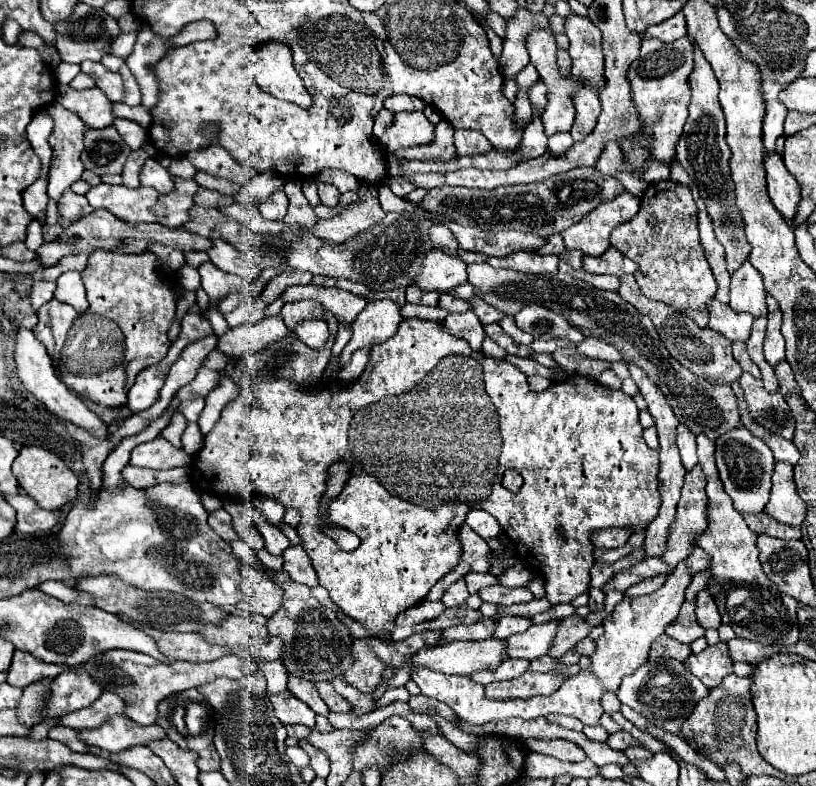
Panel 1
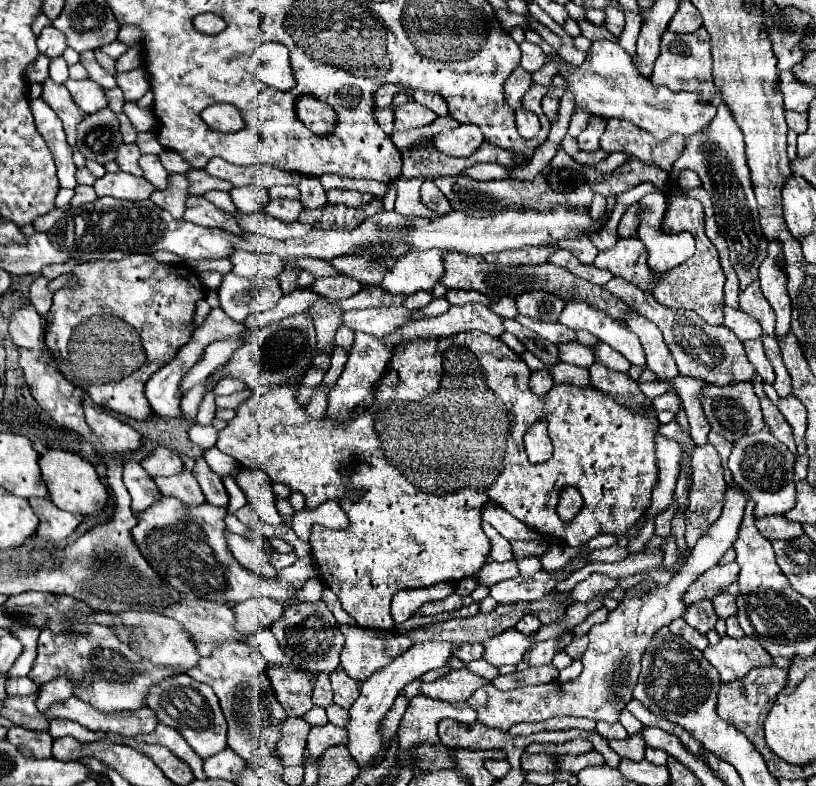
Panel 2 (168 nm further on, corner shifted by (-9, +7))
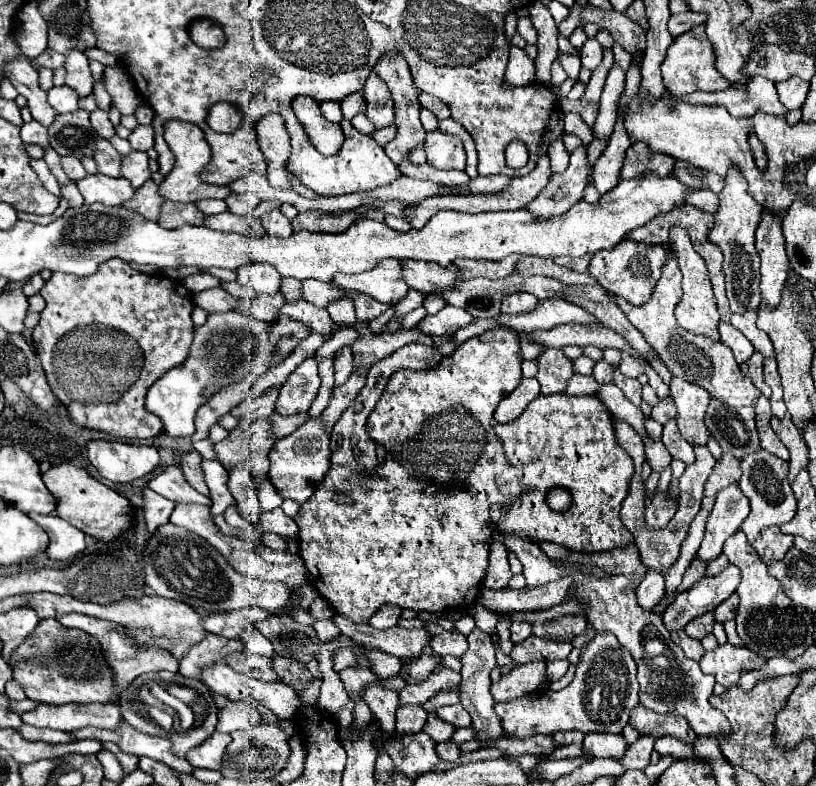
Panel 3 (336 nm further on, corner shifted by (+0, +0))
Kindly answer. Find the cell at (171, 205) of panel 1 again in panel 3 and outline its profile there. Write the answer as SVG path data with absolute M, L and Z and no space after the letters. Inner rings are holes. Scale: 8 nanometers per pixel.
M150 181L150 183L146 183L146 187L140 187L134 193L134 199L130 199L130 203L124 203L124 207L138 211L142 217L146 217L150 221L158 221L164 201L166 199L160 195L158 185L154 181Z

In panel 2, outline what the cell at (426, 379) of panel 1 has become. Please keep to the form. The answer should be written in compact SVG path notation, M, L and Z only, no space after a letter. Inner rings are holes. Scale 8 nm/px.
M463 332L451 338L433 338L433 340L413 340L407 344L401 344L395 348L395 354L389 362L389 368L385 372L385 376L381 378L379 386L375 388L375 404L373 408L369 408L367 412L351 412L349 418L345 422L335 422L331 418L319 418L319 420L311 420L307 416L307 412L297 404L295 400L295 388L287 388L287 386L279 386L273 388L261 396L253 394L251 398L247 398L243 402L241 408L237 408L237 416L233 420L229 420L227 428L219 432L217 438L217 448L229 456L233 456L235 460L239 460L241 466L245 468L257 468L267 472L267 476L273 482L283 482L287 486L291 486L291 490L297 490L305 496L305 506L309 510L317 508L319 504L327 502L327 500L337 500L341 504L341 508L345 510L347 518L349 518L349 528L347 530L329 530L329 528L313 528L311 530L311 554L315 560L315 566L319 570L319 578L323 580L323 584L327 588L331 588L345 612L361 626L361 628L379 628L379 630L393 630L395 624L391 620L391 612L389 612L389 602L391 596L399 590L409 590L409 588L427 588L439 582L459 582L463 578L475 578L477 572L481 570L481 566L487 562L490 553L491 544L488 537L481 528L481 510L487 502L497 502L503 510L507 510L511 516L515 516L517 520L521 520L523 524L527 524L529 528L533 528L539 534L551 534L561 538L565 544L569 546L581 546L587 544L591 538L599 536L599 534L627 534L627 530L643 516L645 508L649 508L651 504L651 490L657 482L657 466L655 466L655 430L659 428L659 422L655 418L655 412L631 412L627 408L623 408L617 400L613 400L609 394L595 390L593 386L587 388L579 388L579 386L571 386L571 384L558 384L553 386L547 396L545 402L541 398L537 398L531 390L529 390L529 376L531 370L527 368L527 364L523 364L523 358L519 354L515 354L501 338L493 338L487 336L485 332ZM541 418L547 420L547 430L549 430L549 438L553 442L553 458L545 464L531 464L527 460L525 450L517 444L517 440L513 438L513 426L515 420L529 420L529 424L525 422L525 428L531 428L535 422L539 422ZM349 462L357 462L357 474L351 476L341 476L341 468L343 464ZM565 486L575 486L585 504L581 508L581 512L571 520L571 522L563 522L557 514L557 502L559 502L559 492ZM365 488L365 496L359 502L351 500L351 490L361 490Z

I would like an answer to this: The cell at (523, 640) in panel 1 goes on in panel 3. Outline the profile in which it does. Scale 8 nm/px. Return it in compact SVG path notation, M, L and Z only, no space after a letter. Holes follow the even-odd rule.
M478 627L468 635L468 651L462 655L462 683L460 683L460 703L472 717L472 727L478 729L480 741L498 739L502 735L502 727L498 717L494 715L494 699L490 695L490 671L496 667L496 645L492 637Z

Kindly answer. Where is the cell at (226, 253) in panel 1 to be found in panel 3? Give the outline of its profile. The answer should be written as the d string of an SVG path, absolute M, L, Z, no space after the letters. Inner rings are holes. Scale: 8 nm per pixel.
M248 263L240 267L236 273L242 285L252 287L256 293L268 293L268 295L278 291L282 279L278 271L274 271L274 267L270 267L268 263Z

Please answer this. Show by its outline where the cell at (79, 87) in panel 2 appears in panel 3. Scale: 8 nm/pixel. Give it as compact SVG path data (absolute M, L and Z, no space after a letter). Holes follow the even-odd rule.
M66 85L52 87L48 91L48 103L54 107L56 113L74 113L80 109L80 95Z

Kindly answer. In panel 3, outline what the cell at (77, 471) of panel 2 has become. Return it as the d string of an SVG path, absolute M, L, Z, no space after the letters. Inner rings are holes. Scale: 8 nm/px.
M62 463L62 465L50 467L42 475L42 481L48 487L48 491L58 499L56 515L70 521L80 531L84 531L92 537L98 537L102 541L112 541L122 531L130 529L130 525L132 525L132 517L130 517L132 507L130 507L128 499L124 499L122 495L118 495L110 487L106 487L100 481L96 481L94 477L90 477L84 469L74 467L70 463Z

